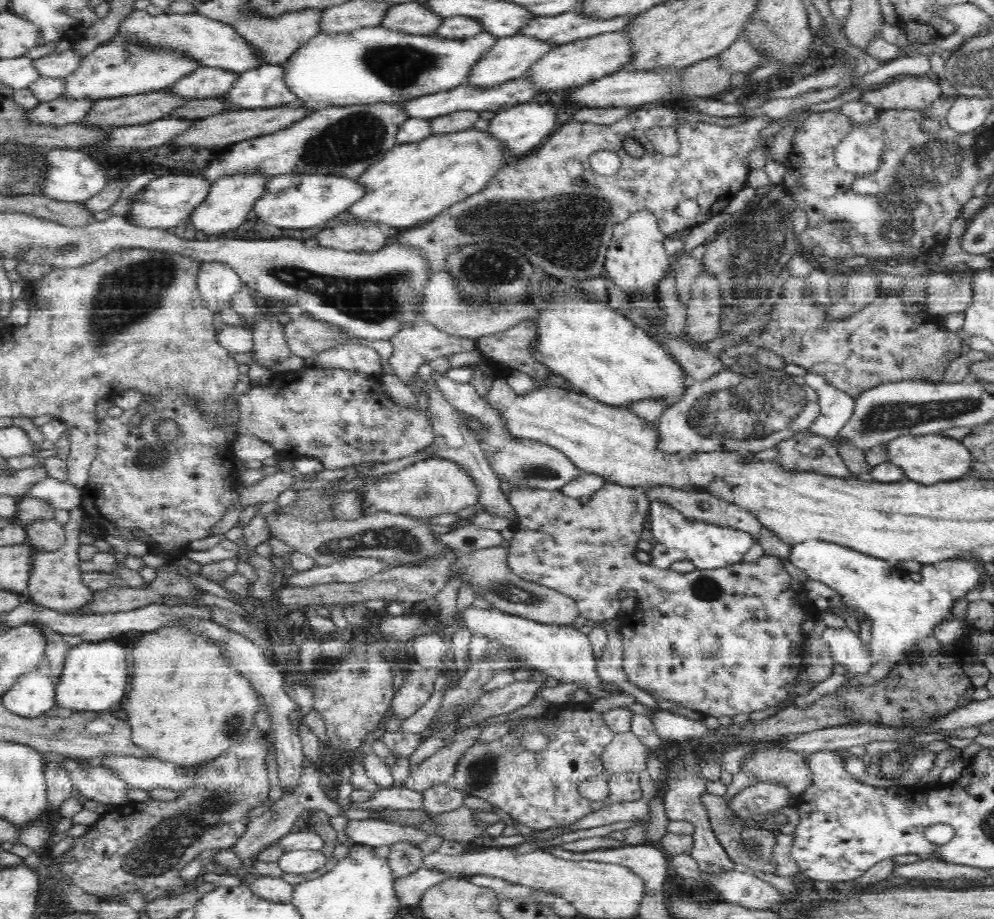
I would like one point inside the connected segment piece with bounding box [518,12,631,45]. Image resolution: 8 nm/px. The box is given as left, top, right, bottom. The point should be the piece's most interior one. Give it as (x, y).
(567, 27)

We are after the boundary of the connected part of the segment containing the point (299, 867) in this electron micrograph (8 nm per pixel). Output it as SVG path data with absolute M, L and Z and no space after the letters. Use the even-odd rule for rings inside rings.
M292 850L278 859L278 866L285 873L306 874L322 868L328 862L329 854L324 850Z

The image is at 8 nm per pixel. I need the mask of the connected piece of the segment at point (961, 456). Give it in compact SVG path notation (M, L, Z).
M941 434L899 436L884 444L884 455L887 462L903 470L903 476L906 480L919 482L923 485L965 478L971 470L972 462L974 462L970 450L961 443L961 440Z

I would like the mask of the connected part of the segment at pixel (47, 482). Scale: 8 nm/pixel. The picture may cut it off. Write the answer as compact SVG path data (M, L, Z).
M53 477L40 479L27 490L25 496L39 498L55 511L70 510L81 504L81 490L77 486Z

